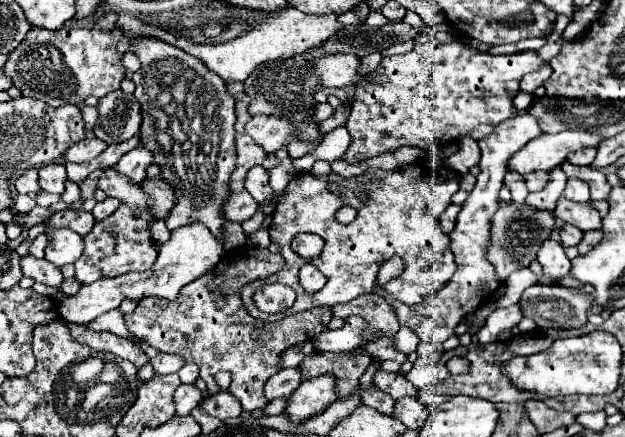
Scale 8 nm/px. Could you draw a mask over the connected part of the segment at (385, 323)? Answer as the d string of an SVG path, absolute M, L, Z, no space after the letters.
M365 294L361 298L355 298L353 302L337 304L333 306L333 314L343 320L349 316L361 316L367 322L367 340L373 340L375 332L393 338L399 330L393 306L379 294Z

